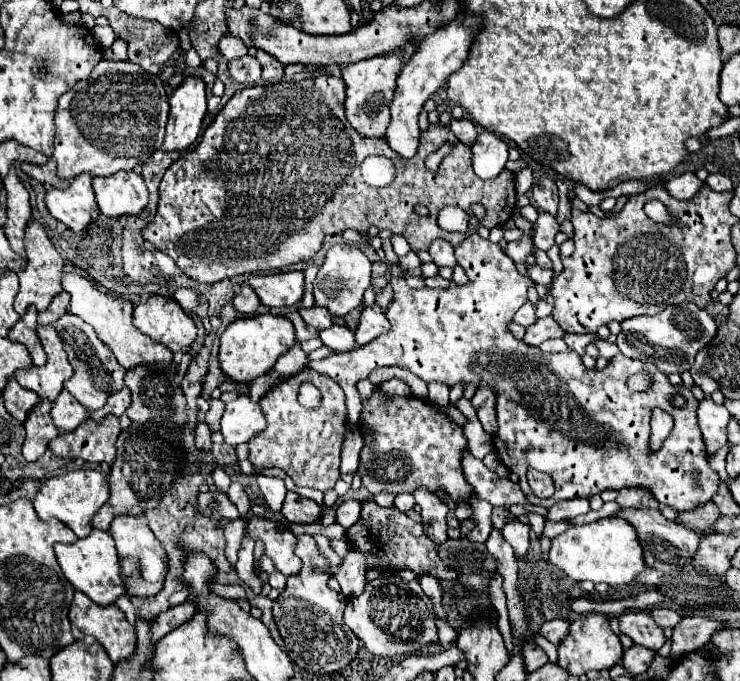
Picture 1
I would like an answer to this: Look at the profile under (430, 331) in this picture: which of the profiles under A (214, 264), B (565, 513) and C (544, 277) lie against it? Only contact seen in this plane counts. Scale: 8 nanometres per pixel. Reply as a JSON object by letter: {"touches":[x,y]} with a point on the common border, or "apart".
{"A":{"touches":[465,238]},"B":{"touches":[568,499]},"C":{"touches":[530,278]}}

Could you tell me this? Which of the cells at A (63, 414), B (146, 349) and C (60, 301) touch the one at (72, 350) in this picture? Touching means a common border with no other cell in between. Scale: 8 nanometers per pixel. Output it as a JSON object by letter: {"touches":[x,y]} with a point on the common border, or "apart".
{"A":{"touches":[76,398]},"B":{"touches":[100,339]},"C":{"touches":[61,318]}}

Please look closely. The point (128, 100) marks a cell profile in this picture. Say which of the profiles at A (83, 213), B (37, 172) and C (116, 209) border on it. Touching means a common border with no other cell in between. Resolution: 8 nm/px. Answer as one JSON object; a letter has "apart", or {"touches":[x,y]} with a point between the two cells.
{"A":{"touches":[82,173]},"B":{"touches":[56,172]},"C":{"touches":[113,173]}}

